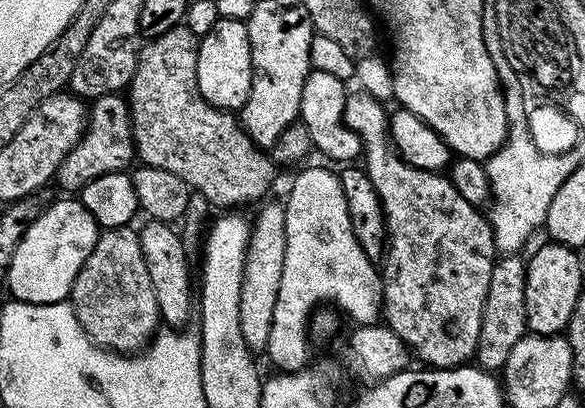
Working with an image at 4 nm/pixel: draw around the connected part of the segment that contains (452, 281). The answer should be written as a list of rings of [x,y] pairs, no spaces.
[[[357,90],[350,91],[345,98],[345,109],[343,110],[343,123],[350,132],[361,139],[363,145],[363,167],[369,181],[375,186],[377,196],[381,200],[381,209],[385,211],[385,231],[387,233],[387,247],[383,257],[383,267],[380,269],[381,286],[385,290],[383,301],[383,320],[389,329],[403,341],[414,357],[422,360],[422,365],[430,369],[435,368],[459,368],[468,365],[476,357],[477,343],[479,342],[479,330],[483,326],[483,302],[487,302],[487,286],[491,282],[491,270],[493,261],[498,255],[499,249],[493,241],[493,227],[489,224],[486,213],[478,205],[467,202],[463,194],[449,181],[448,175],[441,172],[428,172],[411,166],[393,147],[389,138],[390,113],[385,112],[386,105],[373,99],[371,94]]]

